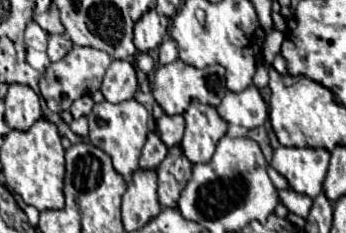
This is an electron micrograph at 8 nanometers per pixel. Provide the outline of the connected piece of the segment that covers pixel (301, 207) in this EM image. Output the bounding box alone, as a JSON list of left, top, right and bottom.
[278,189,312,217]

